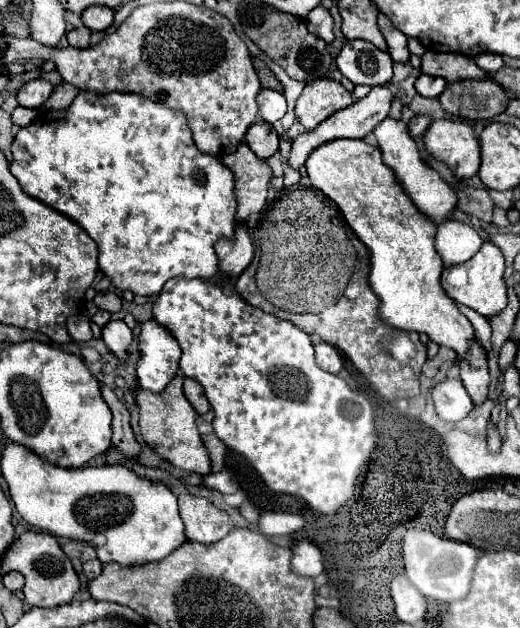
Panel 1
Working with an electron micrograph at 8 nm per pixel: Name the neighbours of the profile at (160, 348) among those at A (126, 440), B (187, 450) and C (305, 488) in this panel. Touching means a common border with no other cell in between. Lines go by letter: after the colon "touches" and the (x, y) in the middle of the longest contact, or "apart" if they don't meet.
A: apart
B: touches (158, 391)
C: touches (174, 337)

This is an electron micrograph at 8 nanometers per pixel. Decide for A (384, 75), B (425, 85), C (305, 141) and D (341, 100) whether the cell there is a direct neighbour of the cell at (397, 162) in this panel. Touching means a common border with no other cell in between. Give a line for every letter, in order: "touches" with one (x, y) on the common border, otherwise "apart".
A: apart
B: apart
C: touches (379, 123)
D: apart

